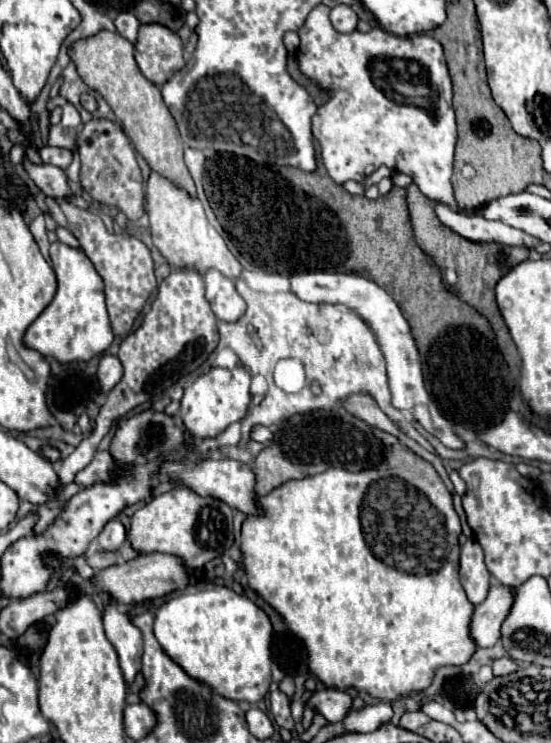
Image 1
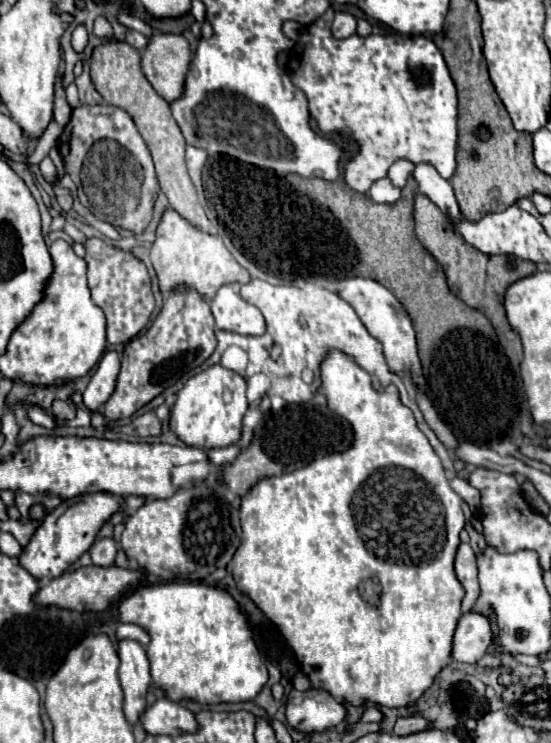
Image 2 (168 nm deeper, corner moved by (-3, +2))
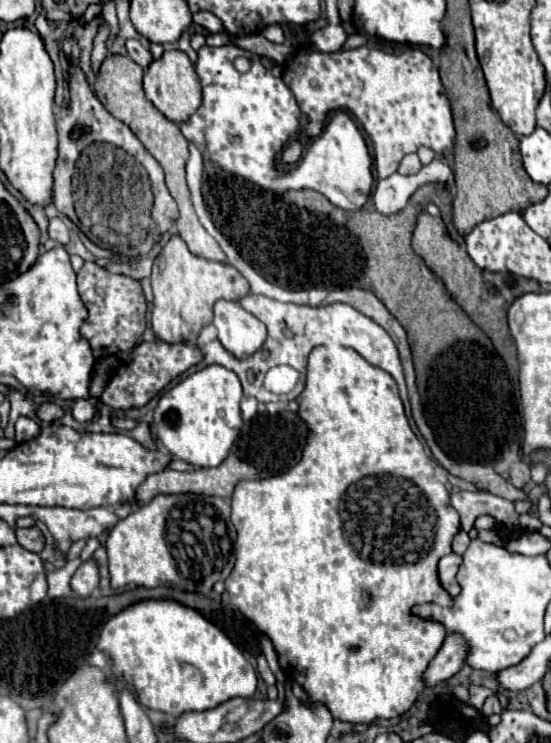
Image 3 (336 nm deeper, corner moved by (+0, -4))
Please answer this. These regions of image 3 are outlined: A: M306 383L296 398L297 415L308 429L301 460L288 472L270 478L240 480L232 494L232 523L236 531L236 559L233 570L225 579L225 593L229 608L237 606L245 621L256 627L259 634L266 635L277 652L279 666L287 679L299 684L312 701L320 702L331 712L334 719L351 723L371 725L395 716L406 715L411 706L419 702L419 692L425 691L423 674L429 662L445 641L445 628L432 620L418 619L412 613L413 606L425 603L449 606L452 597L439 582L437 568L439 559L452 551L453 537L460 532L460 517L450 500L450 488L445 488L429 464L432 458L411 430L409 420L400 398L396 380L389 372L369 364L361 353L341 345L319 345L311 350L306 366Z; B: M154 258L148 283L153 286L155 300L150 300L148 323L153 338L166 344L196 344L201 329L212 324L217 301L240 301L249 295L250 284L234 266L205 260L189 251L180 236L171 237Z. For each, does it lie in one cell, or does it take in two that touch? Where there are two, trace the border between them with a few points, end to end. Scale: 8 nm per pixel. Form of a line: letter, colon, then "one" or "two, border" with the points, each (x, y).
A: one
B: one

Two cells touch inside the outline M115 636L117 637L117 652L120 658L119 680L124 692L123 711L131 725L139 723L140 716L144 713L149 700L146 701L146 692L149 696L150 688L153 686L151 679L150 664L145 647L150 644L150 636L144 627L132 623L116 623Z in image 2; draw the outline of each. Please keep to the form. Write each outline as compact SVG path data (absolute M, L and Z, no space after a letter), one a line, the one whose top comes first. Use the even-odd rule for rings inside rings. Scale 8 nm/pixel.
M116 623L117 628L115 636L117 641L122 639L138 640L143 647L147 647L150 644L150 636L144 627L140 627L139 624L132 623Z
M122 639L116 645L120 658L119 680L124 692L123 711L128 722L135 725L149 703L146 692L149 696L153 686L148 655L138 640Z

